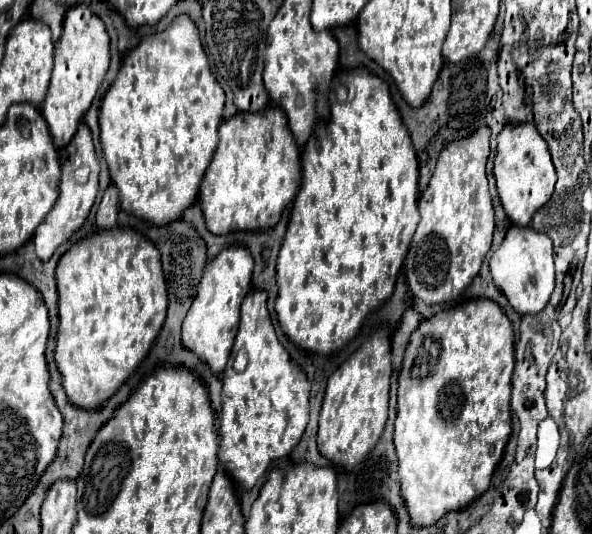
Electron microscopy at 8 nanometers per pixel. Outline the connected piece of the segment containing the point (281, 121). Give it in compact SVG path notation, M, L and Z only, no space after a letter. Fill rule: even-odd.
M269 104L267 110L259 114L237 112L221 122L219 144L201 182L199 202L205 224L213 234L273 228L281 212L293 202L299 184L299 146L283 110Z

